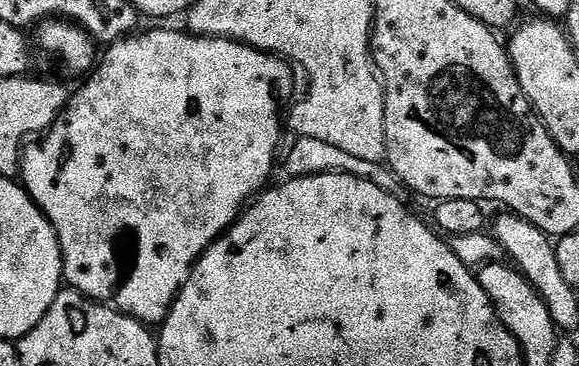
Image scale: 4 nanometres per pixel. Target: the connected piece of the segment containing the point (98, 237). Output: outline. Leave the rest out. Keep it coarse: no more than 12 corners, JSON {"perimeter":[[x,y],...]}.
{"perimeter":[[101,52],[20,182],[73,290],[160,325],[271,182],[294,71]]}

